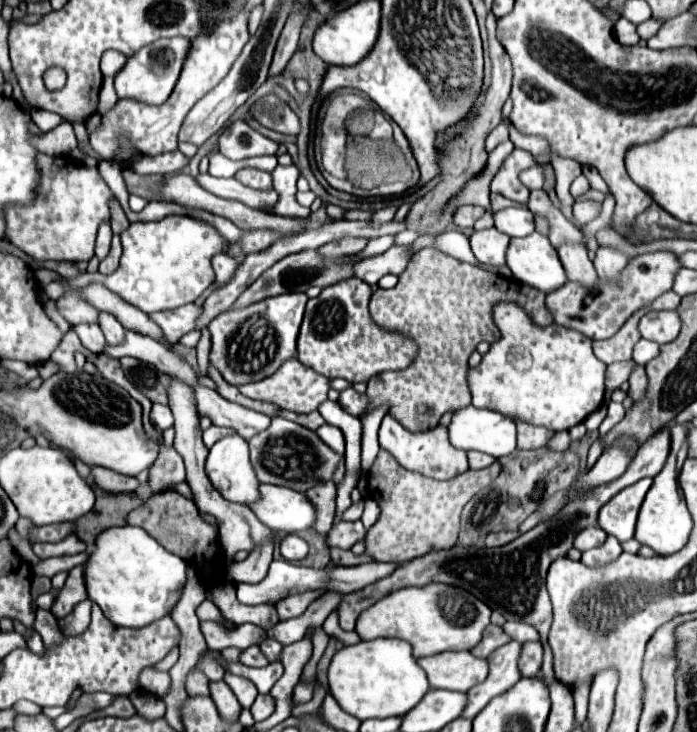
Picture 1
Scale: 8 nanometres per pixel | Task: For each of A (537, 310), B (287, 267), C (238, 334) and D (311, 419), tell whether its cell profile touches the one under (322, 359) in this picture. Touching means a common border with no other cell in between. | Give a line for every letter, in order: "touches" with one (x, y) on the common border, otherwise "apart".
A: touches (390, 329)
B: touches (338, 281)
C: touches (299, 327)
D: apart

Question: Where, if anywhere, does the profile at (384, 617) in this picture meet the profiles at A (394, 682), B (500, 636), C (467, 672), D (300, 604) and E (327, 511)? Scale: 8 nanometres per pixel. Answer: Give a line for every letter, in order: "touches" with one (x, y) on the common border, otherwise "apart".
A: touches (395, 637)
B: touches (481, 637)
C: touches (443, 651)
D: apart
E: apart

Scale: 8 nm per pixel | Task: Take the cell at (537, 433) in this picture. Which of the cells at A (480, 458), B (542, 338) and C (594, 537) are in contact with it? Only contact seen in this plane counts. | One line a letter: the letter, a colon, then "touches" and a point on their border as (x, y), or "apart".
A: apart
B: touches (536, 425)
C: apart

